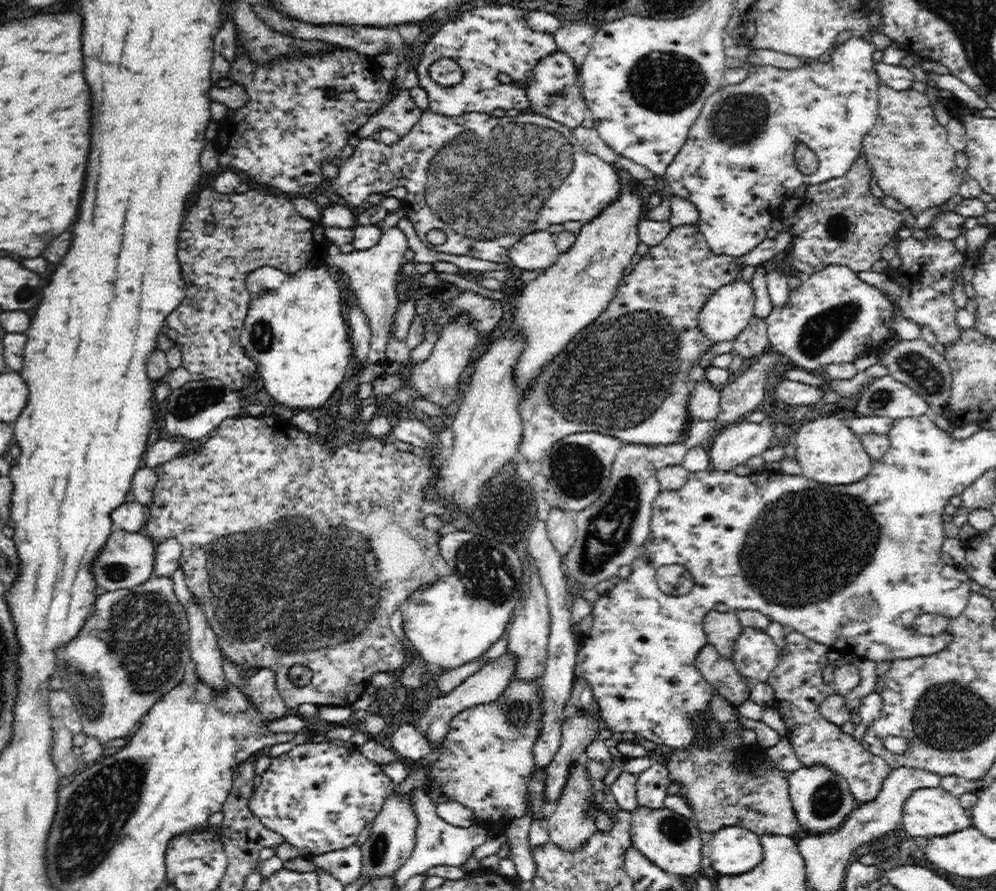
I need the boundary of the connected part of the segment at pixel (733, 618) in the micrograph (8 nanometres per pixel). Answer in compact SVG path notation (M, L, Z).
M710 611L703 620L703 632L707 641L716 647L716 650L726 659L731 659L734 652L737 636L743 626L739 622L736 613Z

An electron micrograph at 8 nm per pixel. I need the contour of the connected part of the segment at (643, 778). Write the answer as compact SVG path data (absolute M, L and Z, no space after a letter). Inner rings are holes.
M654 763L648 770L637 775L637 779L636 792L639 806L651 809L664 808L666 788L671 783L668 769L660 763Z

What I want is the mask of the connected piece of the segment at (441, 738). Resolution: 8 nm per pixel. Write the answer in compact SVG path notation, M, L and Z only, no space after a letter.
M504 654L497 659L488 662L479 671L469 676L459 686L455 687L452 691L446 693L446 696L438 698L438 700L432 700L428 710L422 714L420 718L420 724L418 724L418 730L424 732L424 737L430 741L430 743L444 744L447 733L449 732L449 722L465 708L470 708L478 704L488 704L495 701L501 695L501 692L510 686L513 680L513 664L515 658L511 658L510 655Z

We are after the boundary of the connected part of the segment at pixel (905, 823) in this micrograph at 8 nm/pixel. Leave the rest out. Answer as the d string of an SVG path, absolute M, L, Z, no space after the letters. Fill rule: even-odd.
M938 786L936 788L919 788L904 803L900 827L912 838L917 836L946 836L971 826L970 817L961 805L959 797L950 794Z

